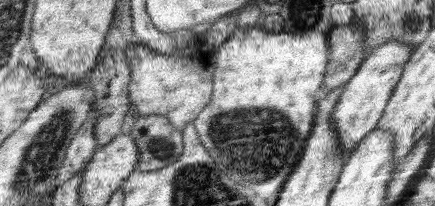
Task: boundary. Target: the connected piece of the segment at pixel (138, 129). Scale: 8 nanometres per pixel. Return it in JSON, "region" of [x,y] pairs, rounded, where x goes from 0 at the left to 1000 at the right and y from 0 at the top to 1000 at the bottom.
{"region":[[[322,563],[299,641],[320,718],[313,825],[359,830],[405,786],[421,748],[421,641],[382,563]]]}

